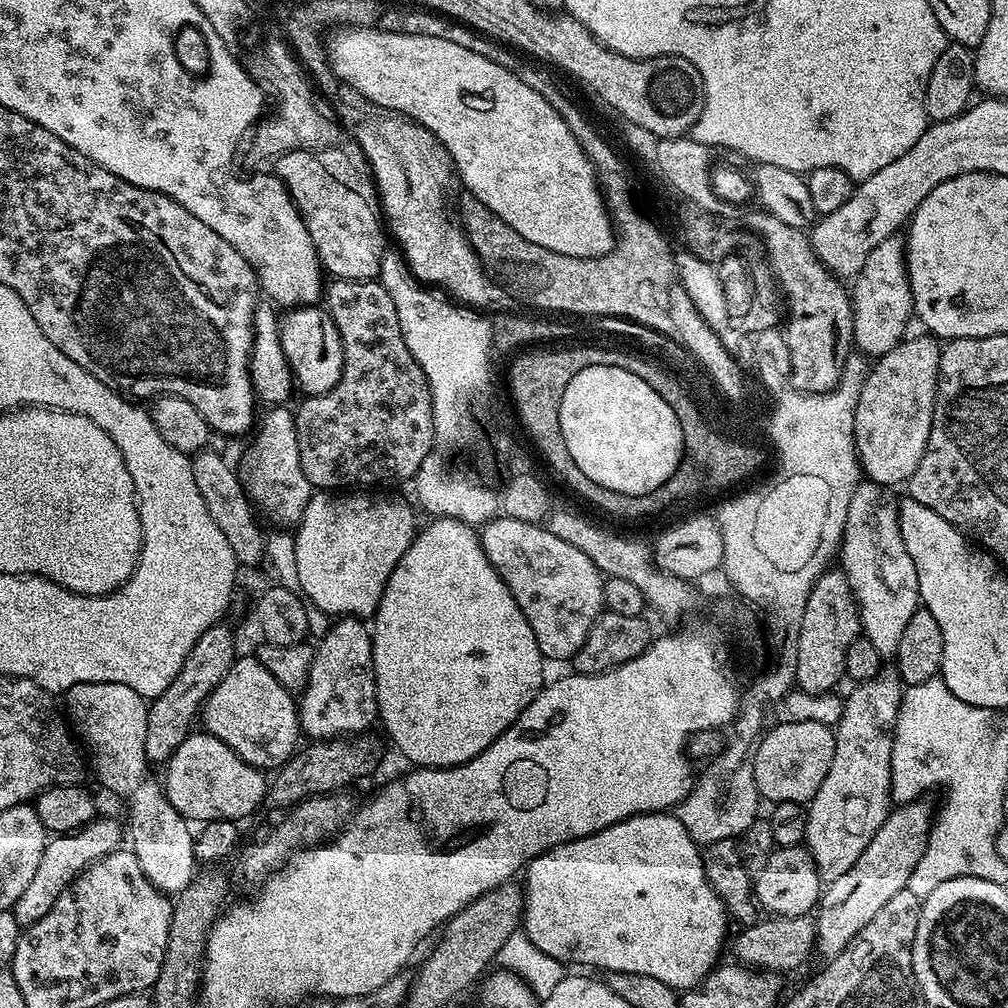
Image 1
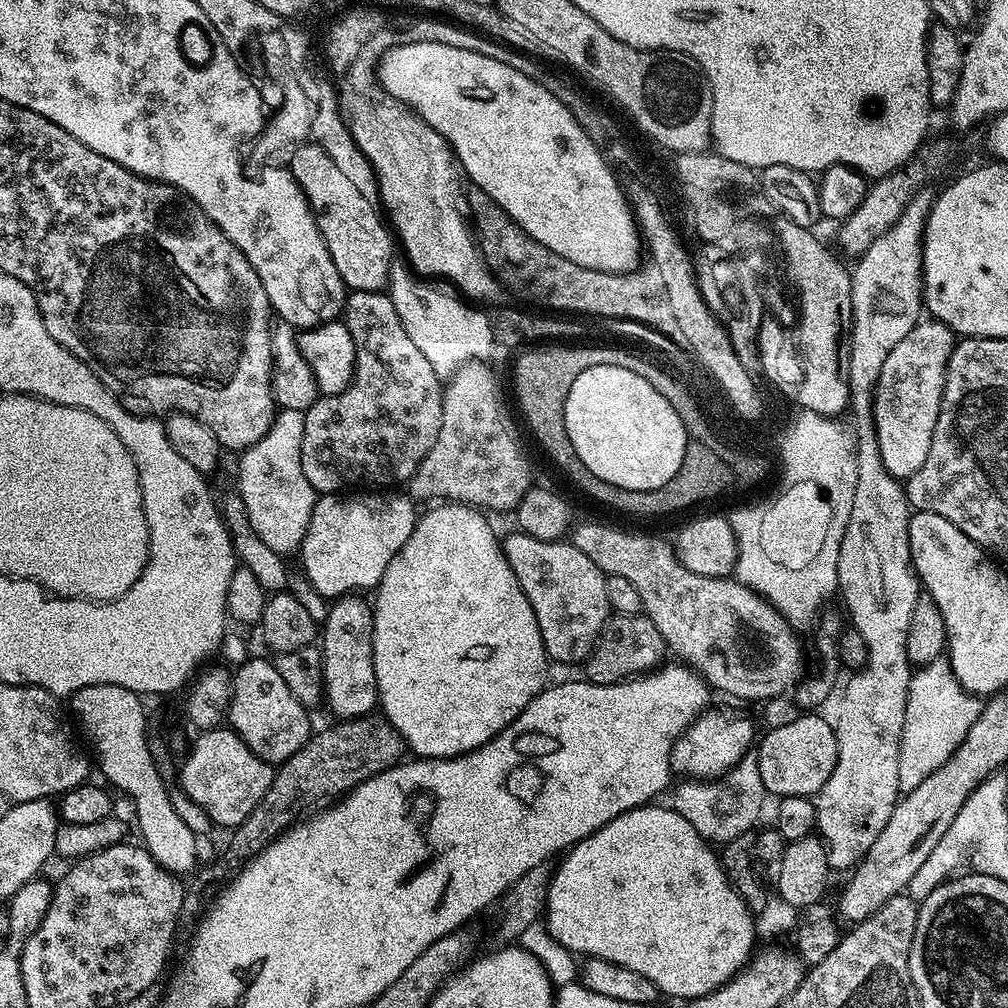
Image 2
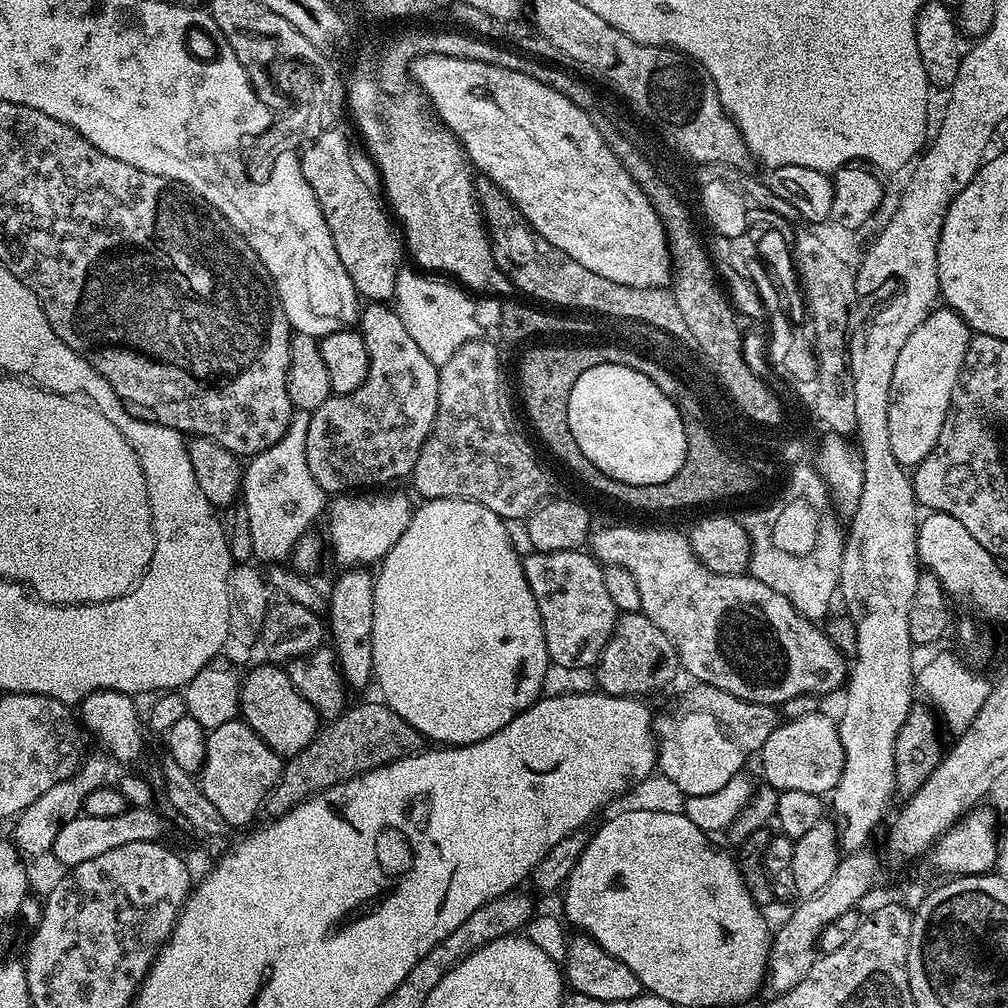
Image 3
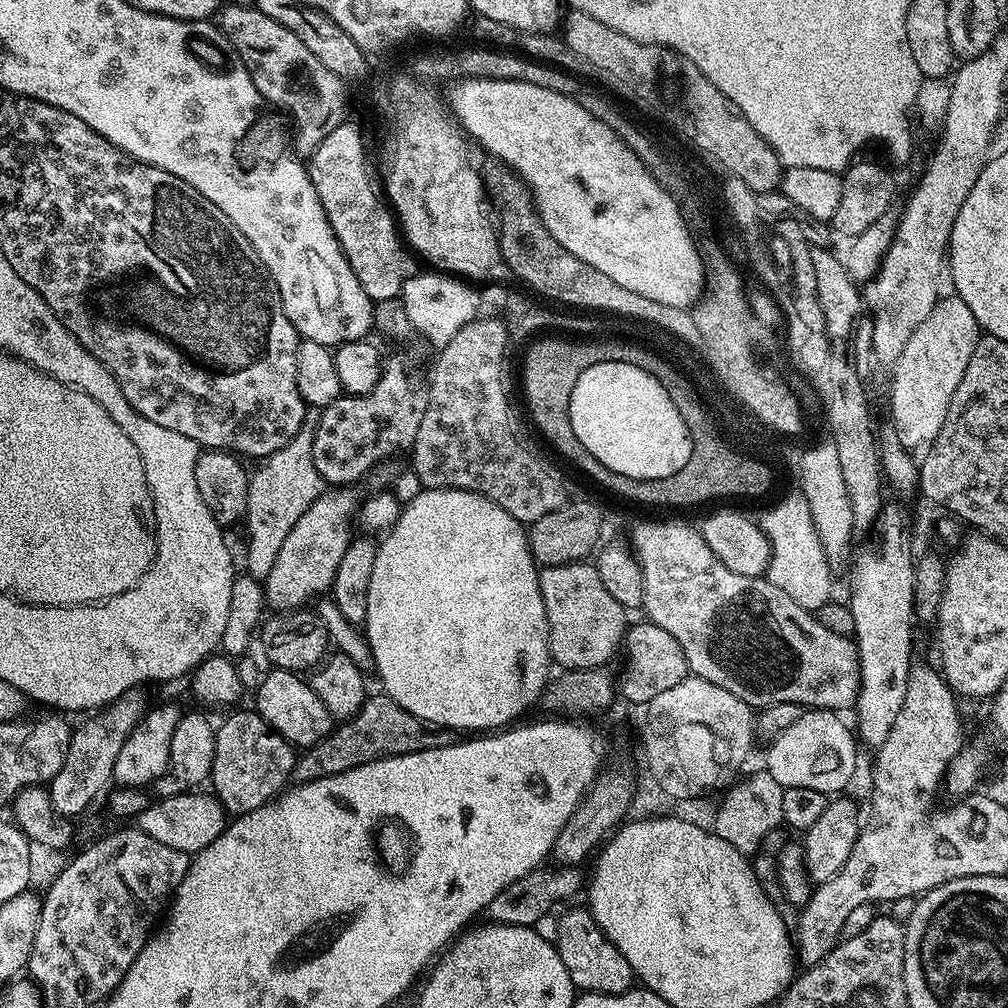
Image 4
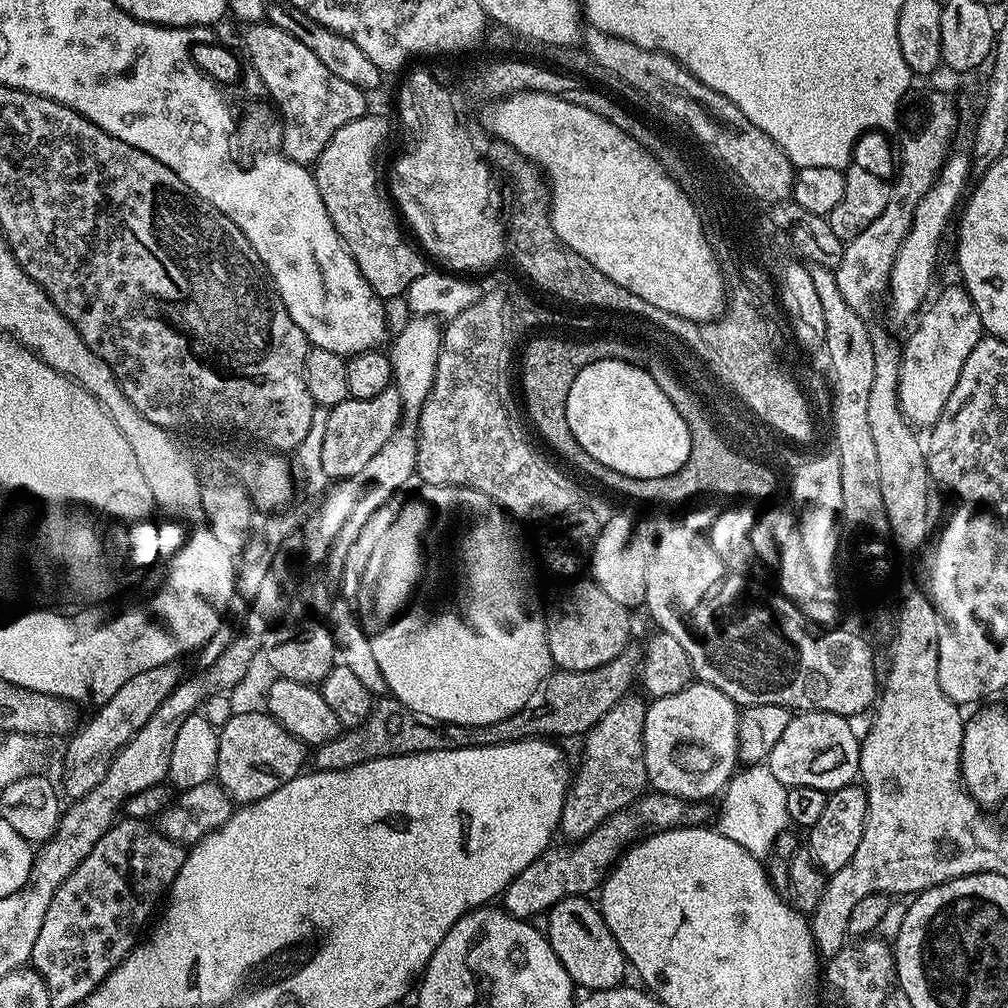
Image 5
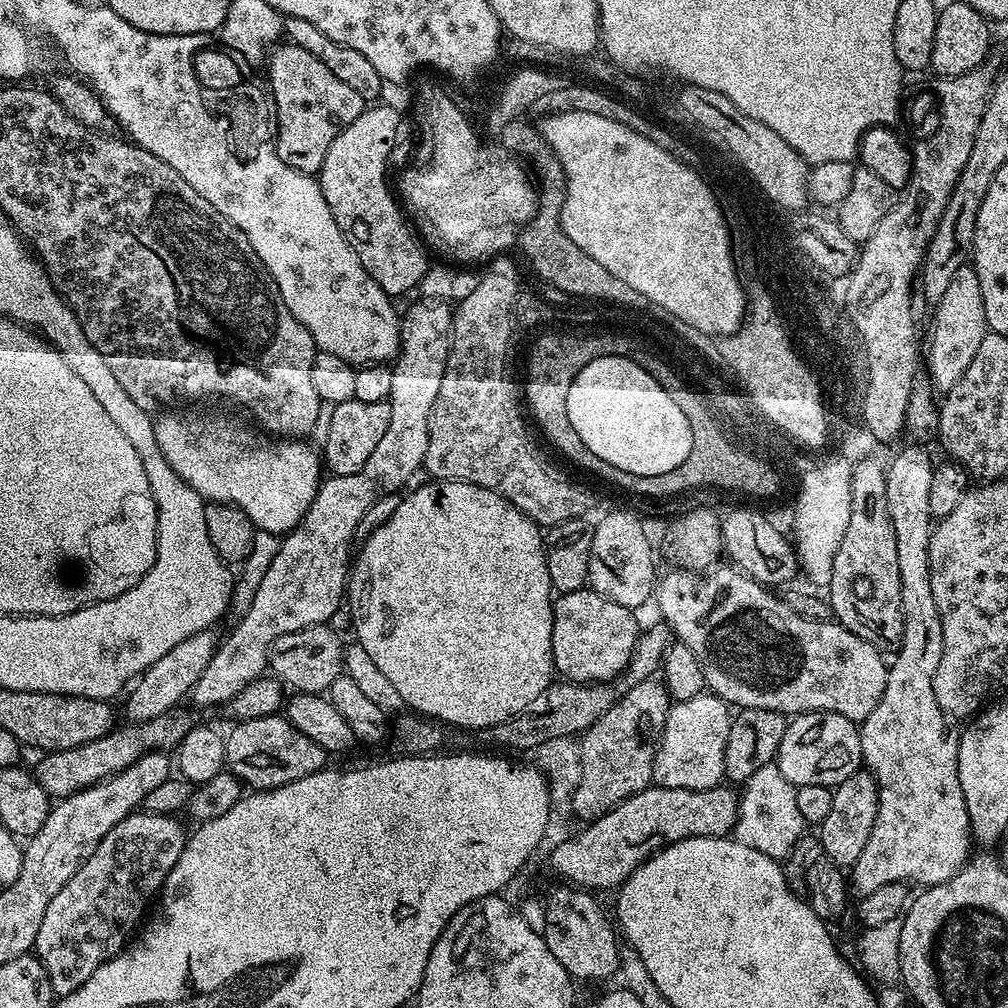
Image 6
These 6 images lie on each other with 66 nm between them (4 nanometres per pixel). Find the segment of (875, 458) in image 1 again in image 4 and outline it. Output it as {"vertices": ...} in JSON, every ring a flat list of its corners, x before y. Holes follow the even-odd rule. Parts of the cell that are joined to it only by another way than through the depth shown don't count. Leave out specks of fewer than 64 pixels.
{"vertices":[[955,294,941,295,926,318,910,334,910,342,902,346,902,354,896,359,892,372,892,424,900,443,909,450,923,449,932,443,946,422,946,410,966,366,970,366,970,354,982,338,980,324,970,311,970,306]]}

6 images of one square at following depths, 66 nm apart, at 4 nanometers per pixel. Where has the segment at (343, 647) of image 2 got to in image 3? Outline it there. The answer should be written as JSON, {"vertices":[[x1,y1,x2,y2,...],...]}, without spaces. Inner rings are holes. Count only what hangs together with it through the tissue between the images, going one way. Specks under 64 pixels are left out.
{"vertices":[[357,566,341,571,341,576,332,584,327,593,328,610,326,613,326,632,331,647,340,664,349,689,364,688,374,680,372,670,372,635,374,634,374,586,373,573,367,567]]}

